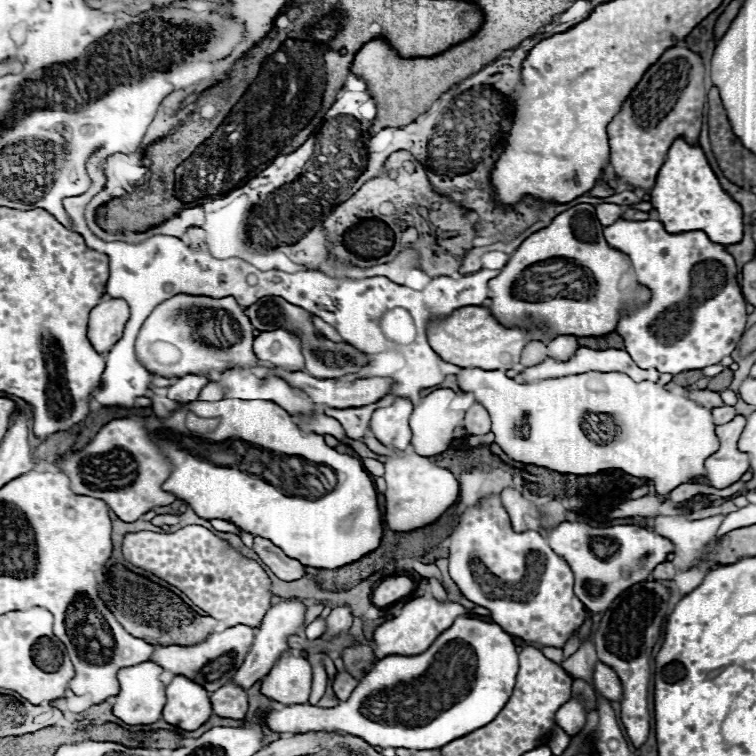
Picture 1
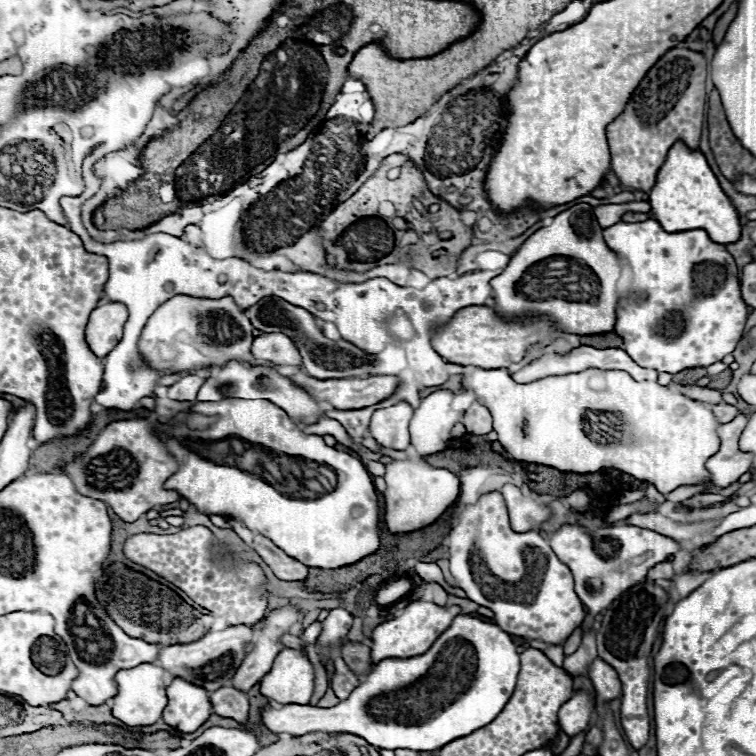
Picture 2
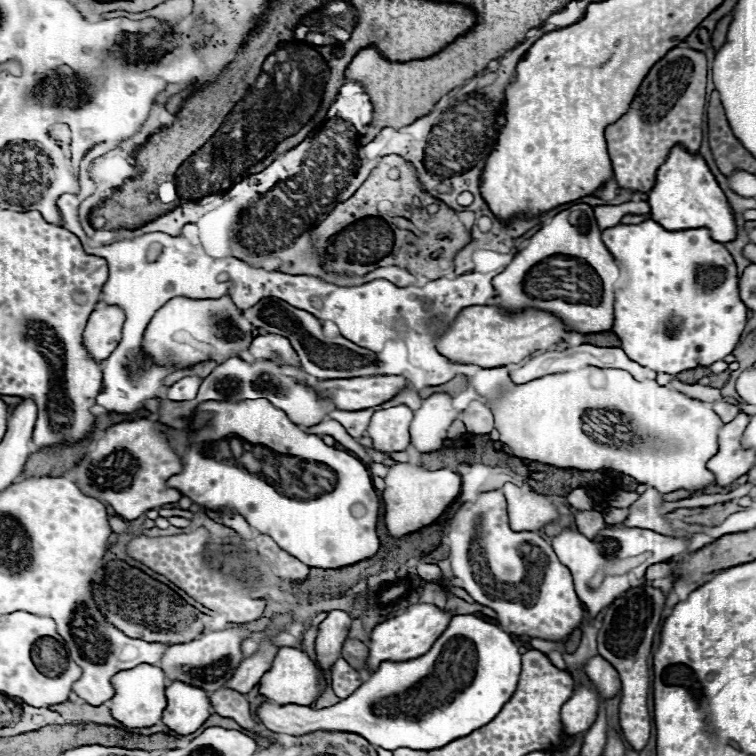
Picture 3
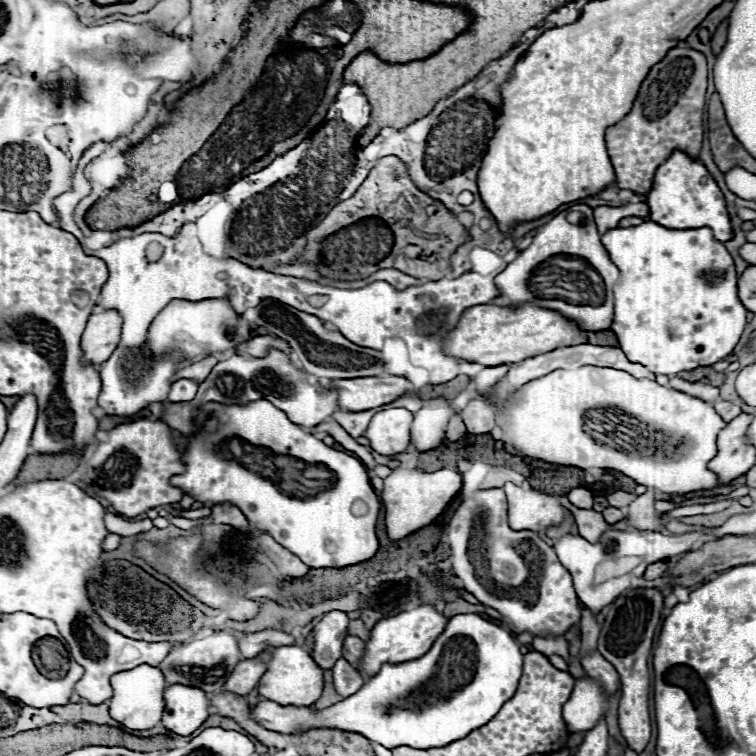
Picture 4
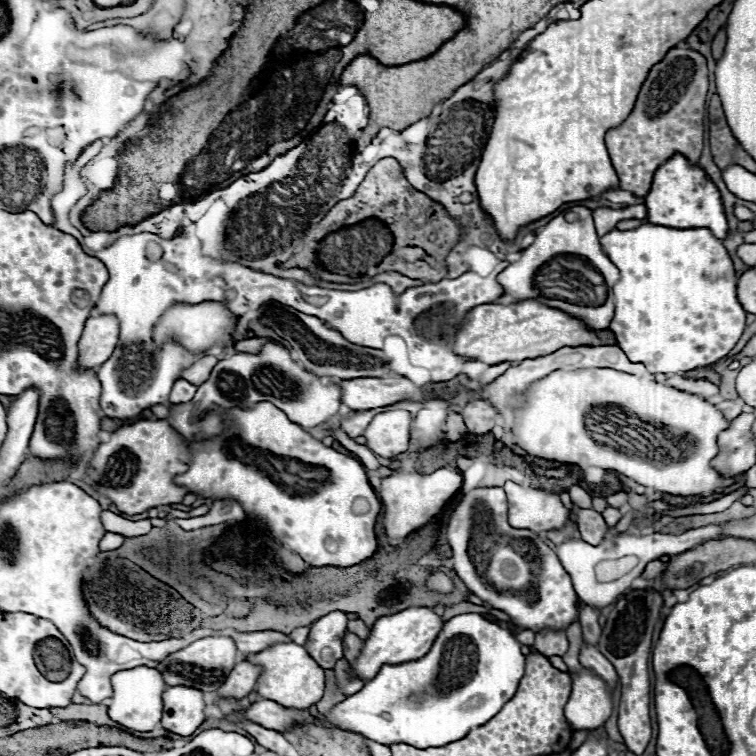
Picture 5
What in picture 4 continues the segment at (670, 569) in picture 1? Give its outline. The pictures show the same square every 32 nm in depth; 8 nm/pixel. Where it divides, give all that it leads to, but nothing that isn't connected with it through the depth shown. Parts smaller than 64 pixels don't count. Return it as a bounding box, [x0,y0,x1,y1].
[644,562,668,580]

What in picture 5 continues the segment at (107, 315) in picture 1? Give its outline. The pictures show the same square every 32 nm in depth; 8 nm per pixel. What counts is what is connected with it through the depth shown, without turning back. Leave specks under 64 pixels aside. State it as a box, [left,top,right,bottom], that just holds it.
[78,314,118,368]

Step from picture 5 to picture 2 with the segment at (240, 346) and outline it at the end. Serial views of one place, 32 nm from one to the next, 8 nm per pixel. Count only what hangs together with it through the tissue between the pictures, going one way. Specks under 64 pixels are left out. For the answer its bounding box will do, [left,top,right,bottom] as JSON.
[252,334,302,366]

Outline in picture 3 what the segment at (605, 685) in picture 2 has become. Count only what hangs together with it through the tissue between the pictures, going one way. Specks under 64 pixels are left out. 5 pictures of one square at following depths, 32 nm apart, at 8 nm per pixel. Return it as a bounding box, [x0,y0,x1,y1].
[584,654,620,698]

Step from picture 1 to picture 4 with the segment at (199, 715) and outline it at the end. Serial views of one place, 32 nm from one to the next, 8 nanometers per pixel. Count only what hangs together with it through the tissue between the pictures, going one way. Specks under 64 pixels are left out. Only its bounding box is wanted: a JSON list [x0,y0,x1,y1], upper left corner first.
[162,684,208,736]

